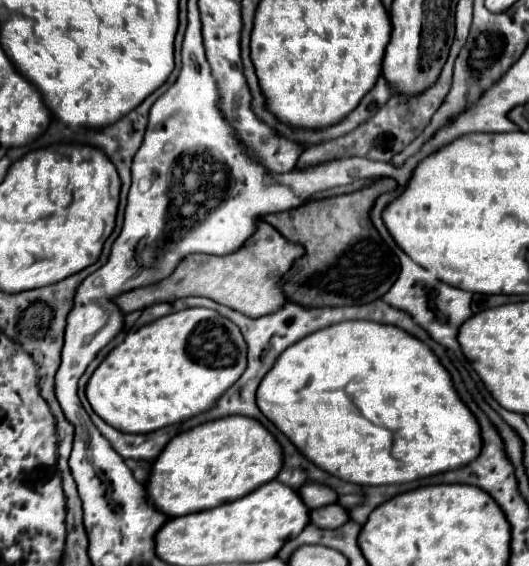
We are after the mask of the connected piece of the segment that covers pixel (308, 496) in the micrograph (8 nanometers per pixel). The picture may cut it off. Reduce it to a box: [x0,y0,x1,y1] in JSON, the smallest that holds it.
[299,483,337,509]

